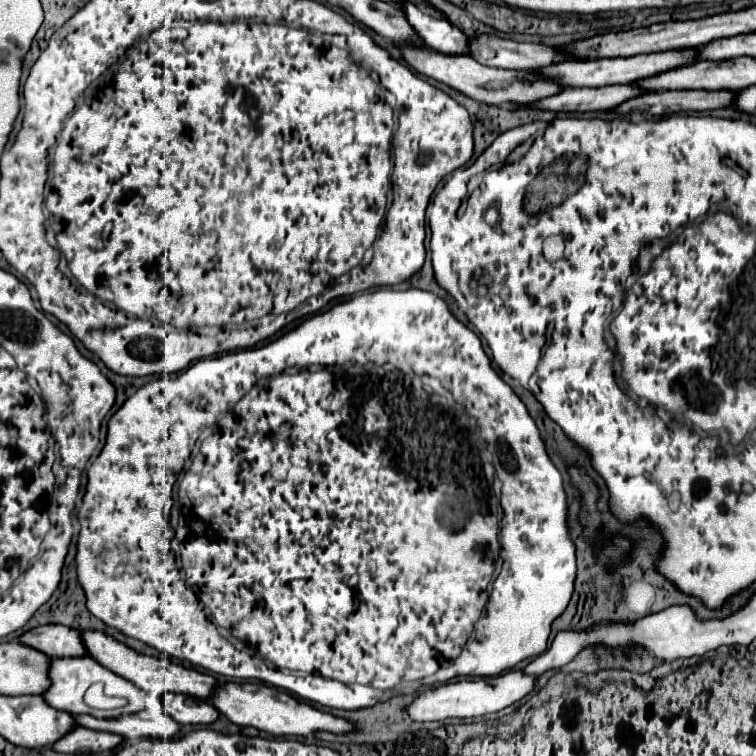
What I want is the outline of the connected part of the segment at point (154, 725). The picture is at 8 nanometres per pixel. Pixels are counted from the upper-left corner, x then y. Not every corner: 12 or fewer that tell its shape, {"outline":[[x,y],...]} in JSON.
{"outline":[[147,711],[97,719],[73,715],[77,725],[125,739],[171,739],[179,725]]}

